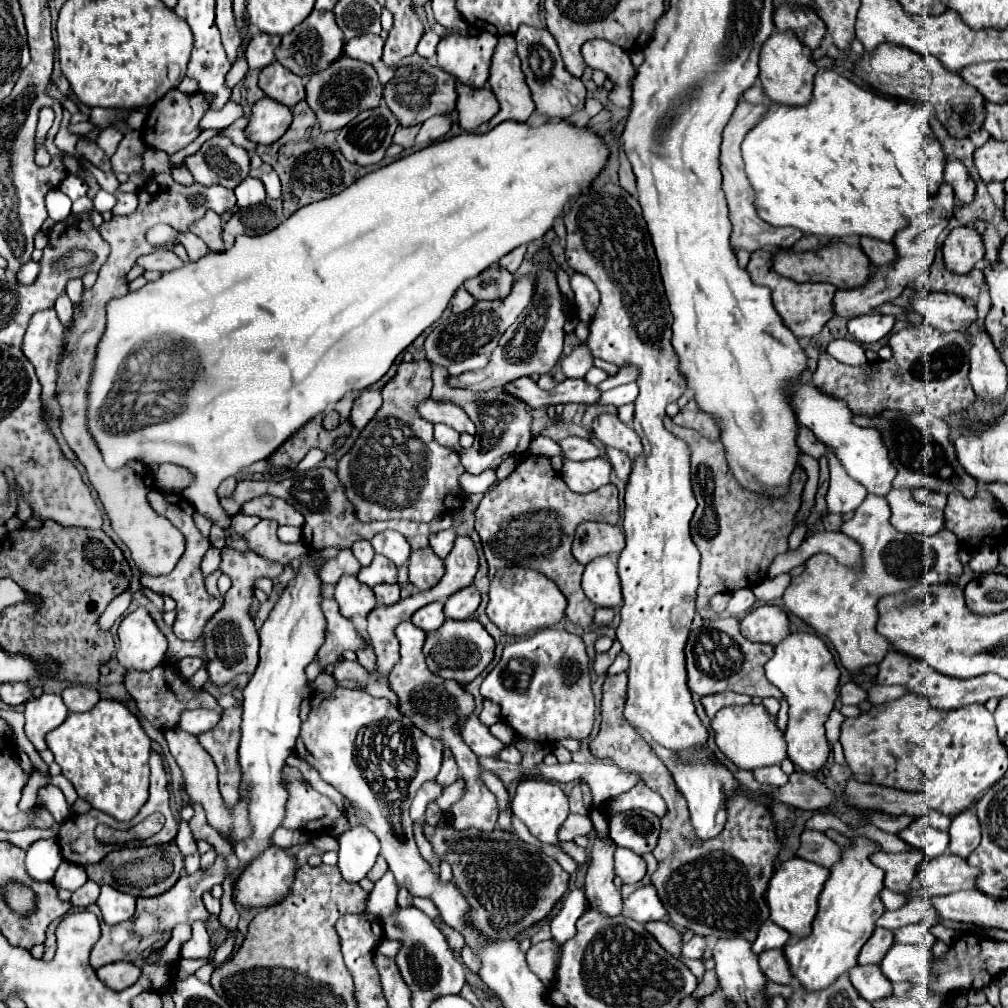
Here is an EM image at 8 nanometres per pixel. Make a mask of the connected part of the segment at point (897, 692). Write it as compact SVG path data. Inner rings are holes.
M874 684L870 690L868 690L868 700L872 706L880 706L880 704L886 704L894 698L900 698L906 694L906 688L904 686L878 686Z

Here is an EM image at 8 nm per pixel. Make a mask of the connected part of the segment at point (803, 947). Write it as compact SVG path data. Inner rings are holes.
M854 838L852 842L854 846L842 850L844 860L832 868L830 878L826 880L810 936L784 946L784 956L790 964L792 976L804 992L824 990L854 968L858 964L860 948L868 942L876 928L876 920L884 912L884 904L878 896L884 886L884 872L868 860L868 856L880 848L866 838Z

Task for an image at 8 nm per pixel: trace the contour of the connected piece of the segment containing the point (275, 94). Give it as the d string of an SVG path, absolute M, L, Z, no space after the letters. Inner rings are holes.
M272 62L268 68L264 68L260 72L258 84L266 96L270 96L272 100L276 100L280 104L286 104L288 108L292 108L296 102L304 100L304 96L306 96L304 80L278 62Z

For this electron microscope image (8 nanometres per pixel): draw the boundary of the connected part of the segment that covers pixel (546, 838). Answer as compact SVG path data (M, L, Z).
M522 780L512 800L512 812L528 826L530 834L544 844L558 844L558 830L568 818L568 798L558 784L548 780Z

